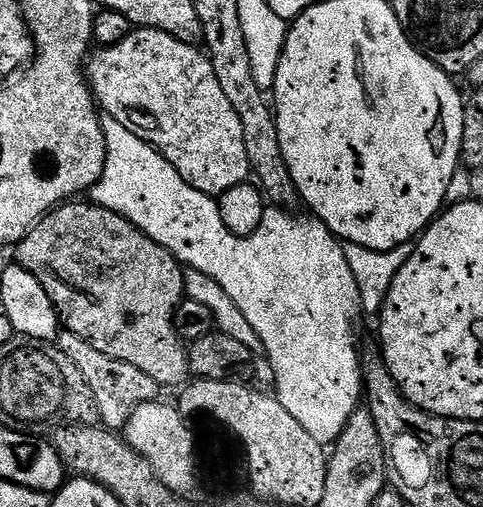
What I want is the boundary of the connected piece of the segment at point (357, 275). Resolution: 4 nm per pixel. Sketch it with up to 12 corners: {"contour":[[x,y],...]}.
{"contour":[[102,118],[92,202],[219,281],[277,400],[336,443],[341,343],[416,244],[266,206],[246,239]]}

